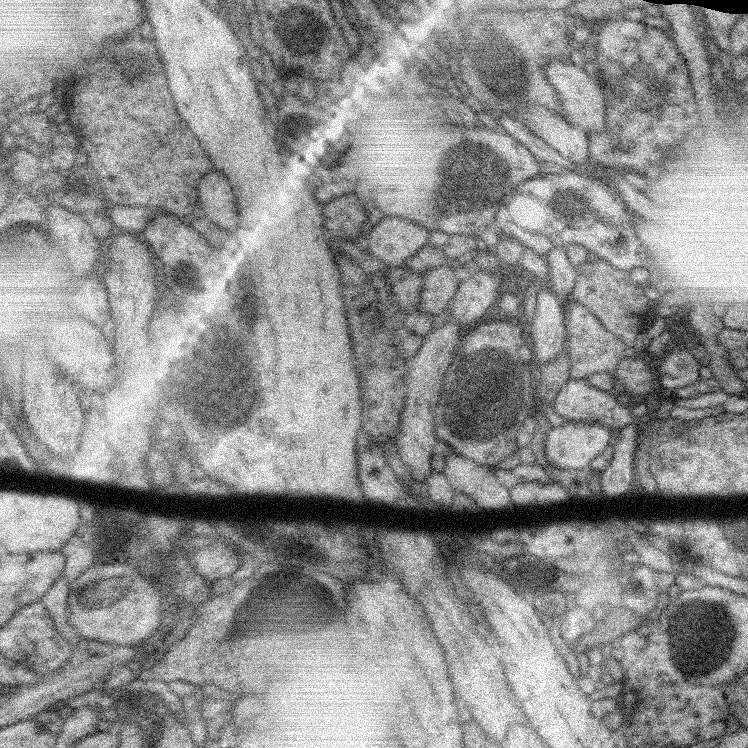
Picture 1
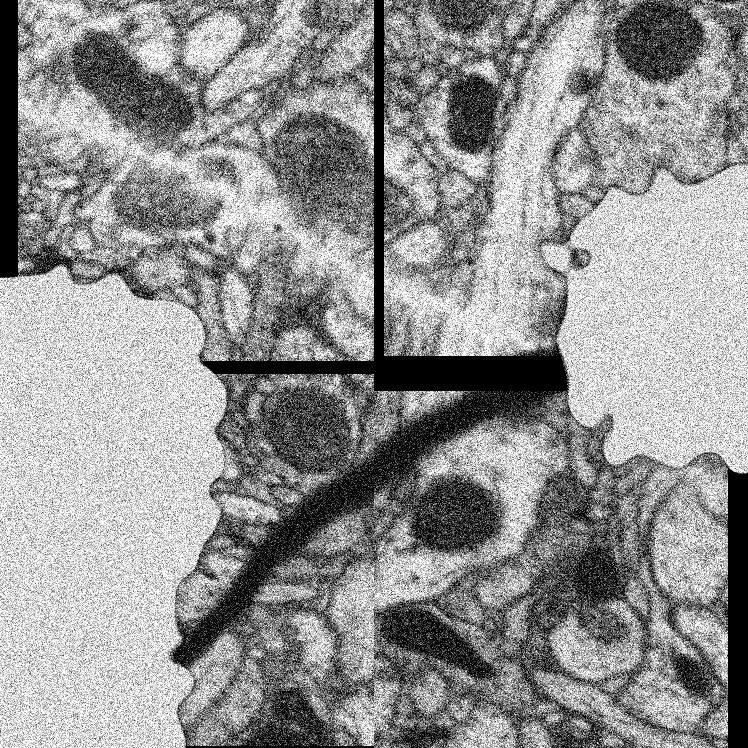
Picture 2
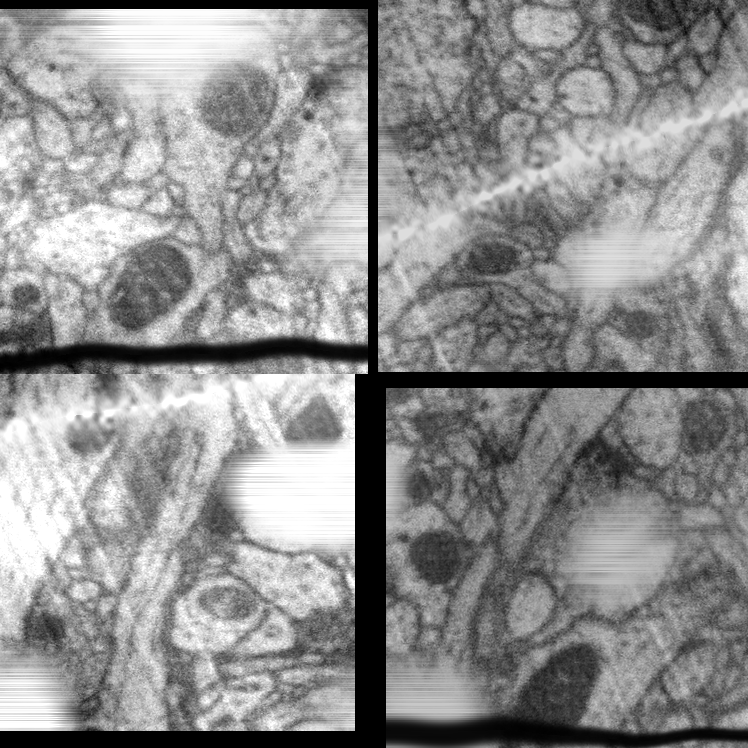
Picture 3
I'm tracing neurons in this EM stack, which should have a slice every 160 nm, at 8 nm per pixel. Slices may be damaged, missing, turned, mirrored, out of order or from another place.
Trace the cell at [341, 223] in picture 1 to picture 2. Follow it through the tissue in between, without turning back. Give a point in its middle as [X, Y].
[456, 189]

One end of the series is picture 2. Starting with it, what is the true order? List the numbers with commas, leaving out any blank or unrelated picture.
2, 1, 3

